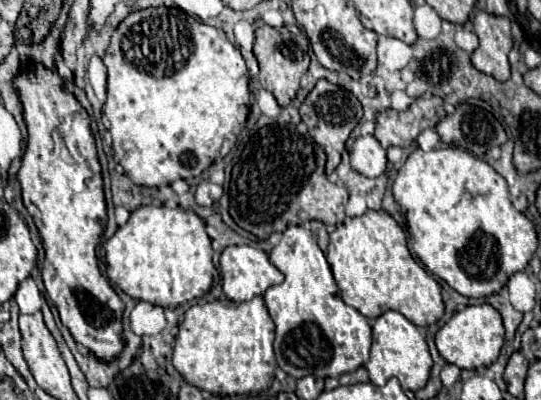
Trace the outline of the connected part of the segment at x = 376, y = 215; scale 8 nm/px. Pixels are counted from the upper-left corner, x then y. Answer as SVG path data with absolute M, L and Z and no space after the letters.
M369 210L363 216L345 218L331 234L326 257L343 302L367 318L397 310L415 326L431 326L445 312L439 284L413 260L405 232L385 210Z

